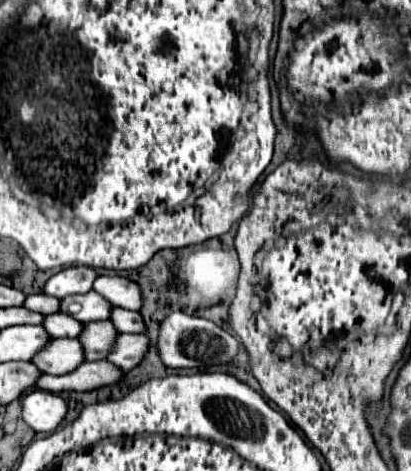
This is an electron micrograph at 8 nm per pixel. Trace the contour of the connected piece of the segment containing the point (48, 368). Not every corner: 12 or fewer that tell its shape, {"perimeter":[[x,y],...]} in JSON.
{"perimeter":[[77,338],[49,342],[33,364],[45,374],[69,374],[85,352]]}

